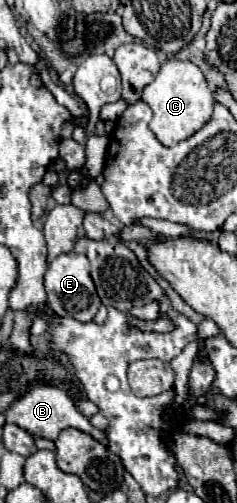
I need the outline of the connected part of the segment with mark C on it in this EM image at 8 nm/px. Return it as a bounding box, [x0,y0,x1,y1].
[142,58,214,146]

